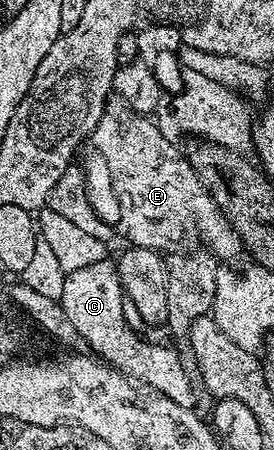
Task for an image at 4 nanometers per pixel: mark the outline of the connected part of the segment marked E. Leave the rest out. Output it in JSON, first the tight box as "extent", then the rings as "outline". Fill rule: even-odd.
{"extent":[93,106,243,261],"outline":[[[118,106],[107,107],[93,136],[93,144],[107,162],[107,175],[119,202],[118,234],[120,231],[130,246],[160,253],[171,249],[166,247],[181,242],[186,235],[199,235],[207,246],[204,248],[220,261],[242,256],[243,242],[233,225],[229,225],[225,213],[221,213],[194,162],[158,131],[154,118]]]}

